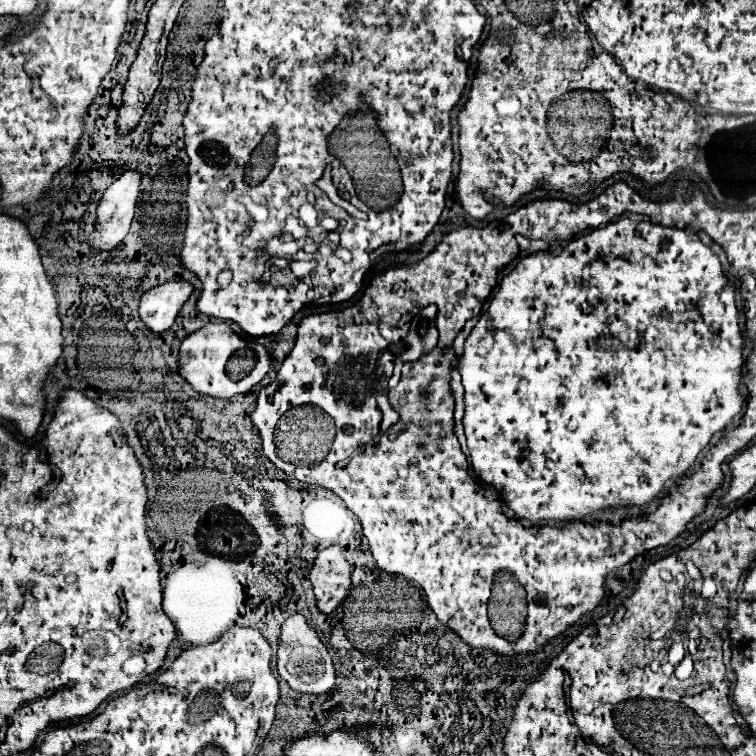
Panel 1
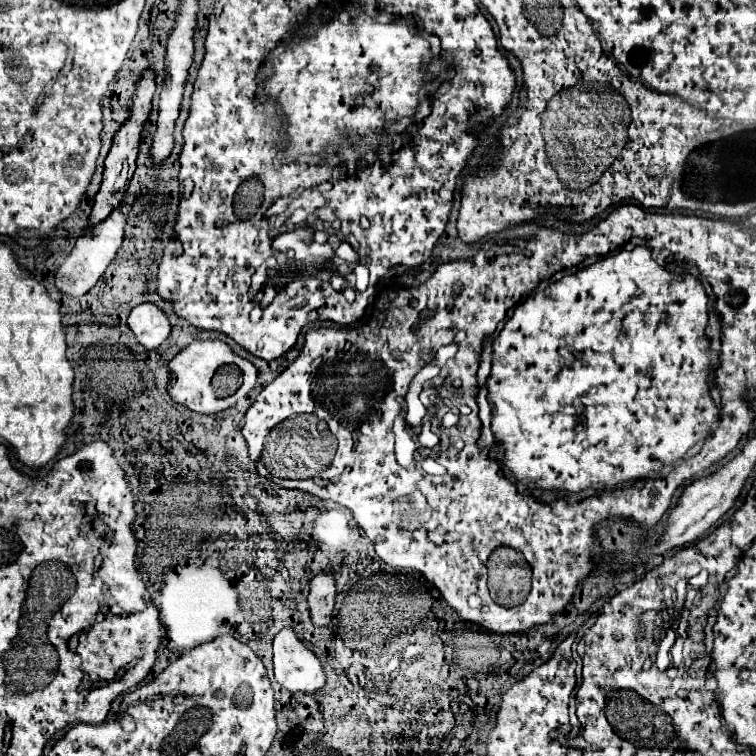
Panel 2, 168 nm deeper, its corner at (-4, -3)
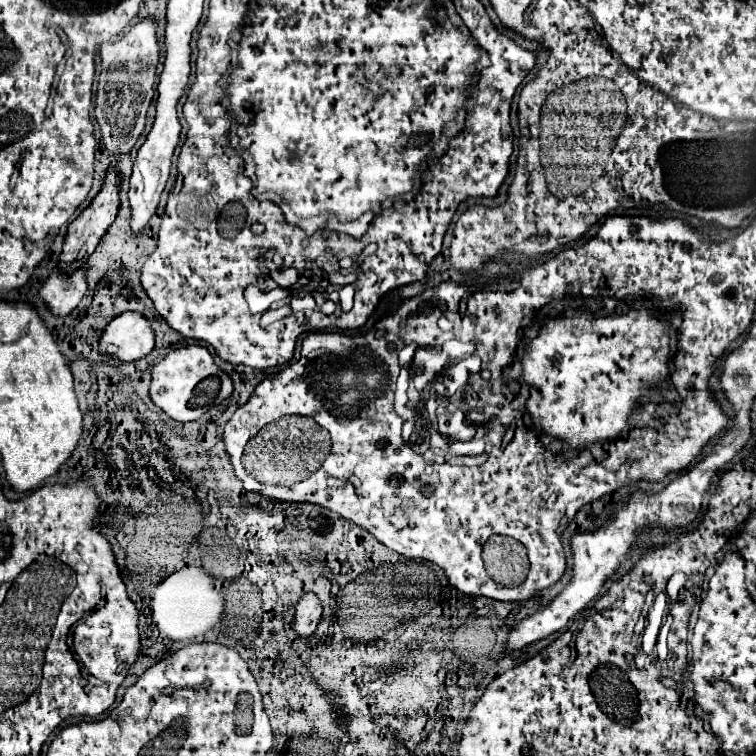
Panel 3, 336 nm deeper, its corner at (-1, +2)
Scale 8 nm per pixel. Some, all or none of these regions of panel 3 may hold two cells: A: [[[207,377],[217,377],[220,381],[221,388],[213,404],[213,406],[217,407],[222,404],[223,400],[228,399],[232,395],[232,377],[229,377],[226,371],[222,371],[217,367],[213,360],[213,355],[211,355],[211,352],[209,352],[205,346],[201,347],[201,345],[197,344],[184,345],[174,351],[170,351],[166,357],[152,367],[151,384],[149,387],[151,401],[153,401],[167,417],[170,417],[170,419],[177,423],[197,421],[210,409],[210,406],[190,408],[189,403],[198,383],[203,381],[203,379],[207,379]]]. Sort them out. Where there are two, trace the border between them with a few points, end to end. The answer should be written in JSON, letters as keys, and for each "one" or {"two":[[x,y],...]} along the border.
{"A":"one"}

